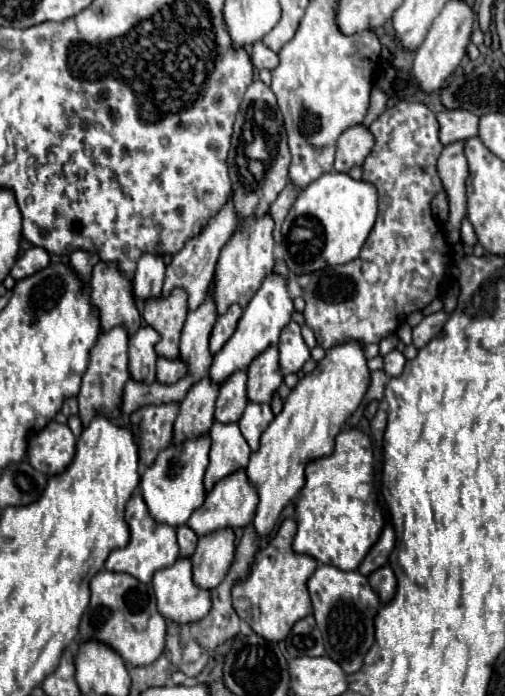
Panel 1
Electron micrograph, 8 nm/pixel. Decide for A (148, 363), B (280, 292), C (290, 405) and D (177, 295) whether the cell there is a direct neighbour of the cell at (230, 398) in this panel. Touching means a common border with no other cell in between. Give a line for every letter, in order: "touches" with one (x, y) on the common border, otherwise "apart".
A: apart
B: touches (233, 372)
C: apart
D: apart

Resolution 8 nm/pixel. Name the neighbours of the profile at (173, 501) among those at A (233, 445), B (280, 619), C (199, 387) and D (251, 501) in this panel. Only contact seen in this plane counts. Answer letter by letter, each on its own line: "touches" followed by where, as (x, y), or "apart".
A: touches (208, 462)
B: apart
C: touches (190, 436)
D: touches (197, 508)

